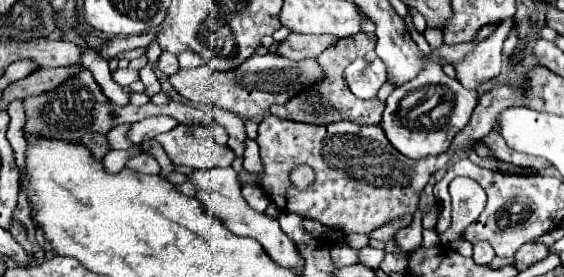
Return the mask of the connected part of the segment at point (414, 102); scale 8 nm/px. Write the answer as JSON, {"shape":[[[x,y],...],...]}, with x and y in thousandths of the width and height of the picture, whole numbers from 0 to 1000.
{"shape":[[[757,227],[757,242],[750,242],[750,256],[736,285],[729,285],[715,314],[704,314],[690,343],[676,458],[679,473],[686,473],[686,502],[704,545],[729,574],[746,574],[754,560],[793,545],[800,502],[832,437],[832,422],[824,415],[832,415],[842,379],[842,321],[824,321],[810,285],[793,278],[782,242],[775,242],[771,227]]]}

